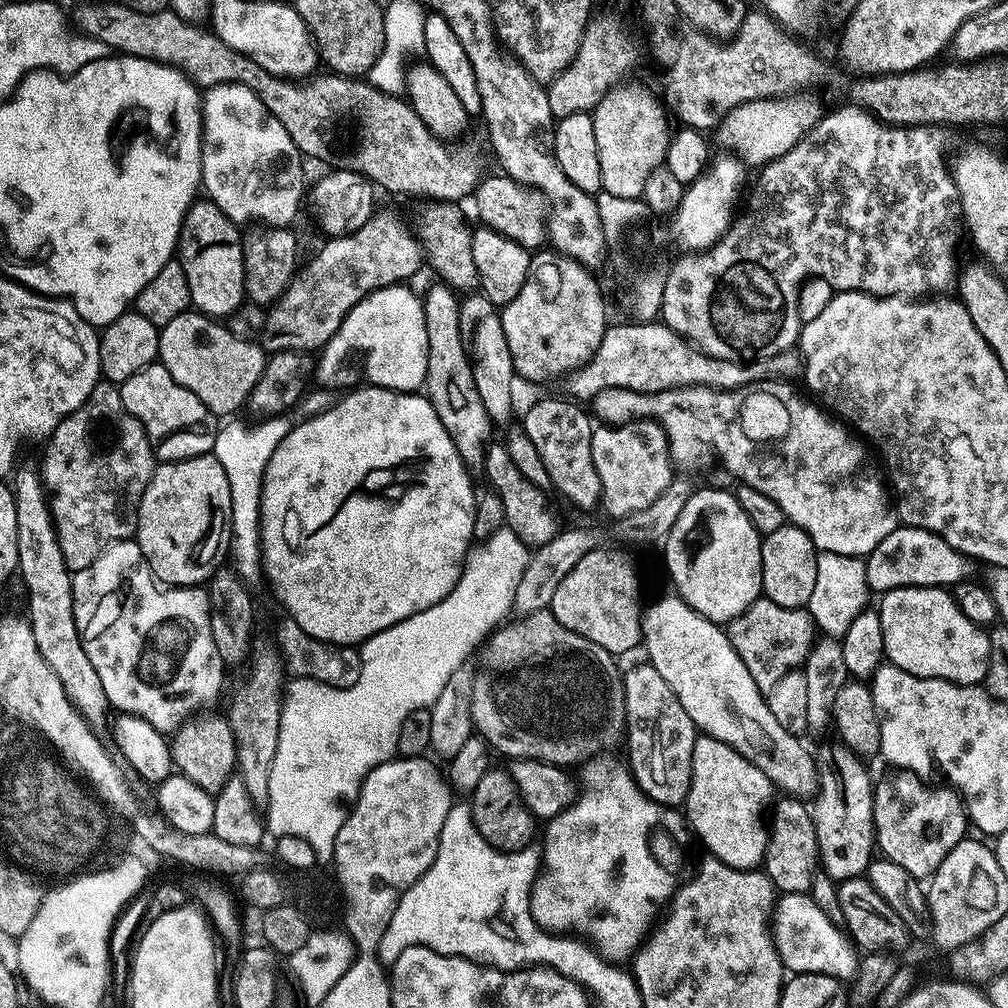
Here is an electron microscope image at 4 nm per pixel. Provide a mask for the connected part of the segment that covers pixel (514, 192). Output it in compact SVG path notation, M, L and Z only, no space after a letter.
M503 174L488 175L476 186L474 201L479 223L492 228L498 234L518 242L529 250L540 250L548 240L548 222L550 205L547 197L528 184L519 184L514 178Z

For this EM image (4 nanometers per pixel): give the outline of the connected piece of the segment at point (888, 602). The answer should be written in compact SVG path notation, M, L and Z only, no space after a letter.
M895 588L879 597L878 611L882 622L882 642L887 663L915 676L949 680L952 684L979 685L988 669L990 658L989 633L974 623L956 604L948 588Z

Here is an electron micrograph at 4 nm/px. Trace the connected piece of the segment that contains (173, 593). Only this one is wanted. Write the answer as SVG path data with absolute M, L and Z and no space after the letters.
M135 539L111 544L86 570L72 573L72 605L82 650L86 650L90 666L98 670L102 690L117 713L140 716L158 731L172 734L189 716L219 698L226 665L214 646L207 591L200 586L158 586Z

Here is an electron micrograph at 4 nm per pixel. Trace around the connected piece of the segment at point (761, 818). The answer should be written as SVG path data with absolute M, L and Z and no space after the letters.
M697 735L692 755L692 781L688 791L686 809L688 820L696 831L696 836L708 847L707 851L726 862L731 868L755 869L763 861L764 851L768 845L768 824L766 813L773 803L774 785L754 762L742 758L738 750L726 746L726 742L718 742L713 736Z

